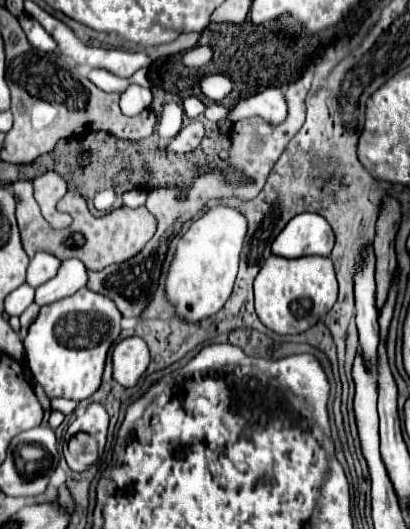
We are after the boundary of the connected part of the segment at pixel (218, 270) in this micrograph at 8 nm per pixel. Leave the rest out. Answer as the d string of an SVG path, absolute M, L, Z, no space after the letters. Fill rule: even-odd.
M216 205L190 225L190 229L180 237L166 281L166 295L174 303L176 315L186 321L200 321L224 307L232 293L244 237L246 217L234 207Z

